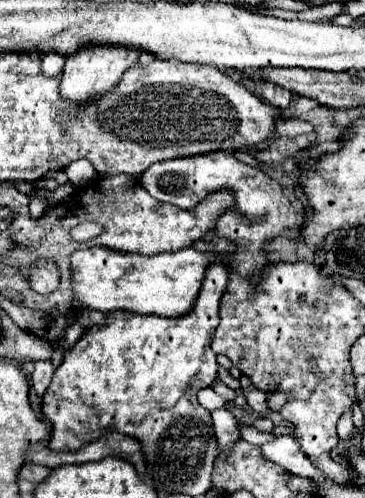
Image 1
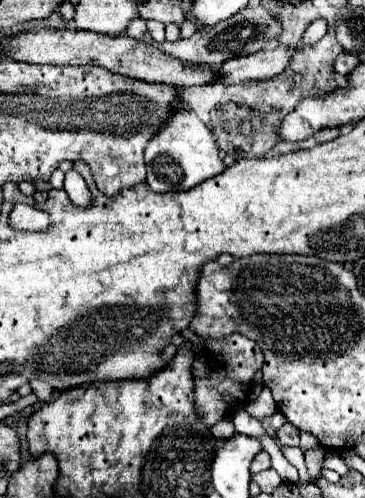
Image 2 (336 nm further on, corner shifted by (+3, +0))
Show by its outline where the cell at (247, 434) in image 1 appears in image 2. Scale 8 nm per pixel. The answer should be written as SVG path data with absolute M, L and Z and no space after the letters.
M282 446L282 452L284 452L284 456L290 460L290 464L298 468L300 476L302 476L304 480L312 482L308 470L306 470L306 464L304 464L304 454L302 454L302 450L300 450L300 448L284 448L284 446Z

